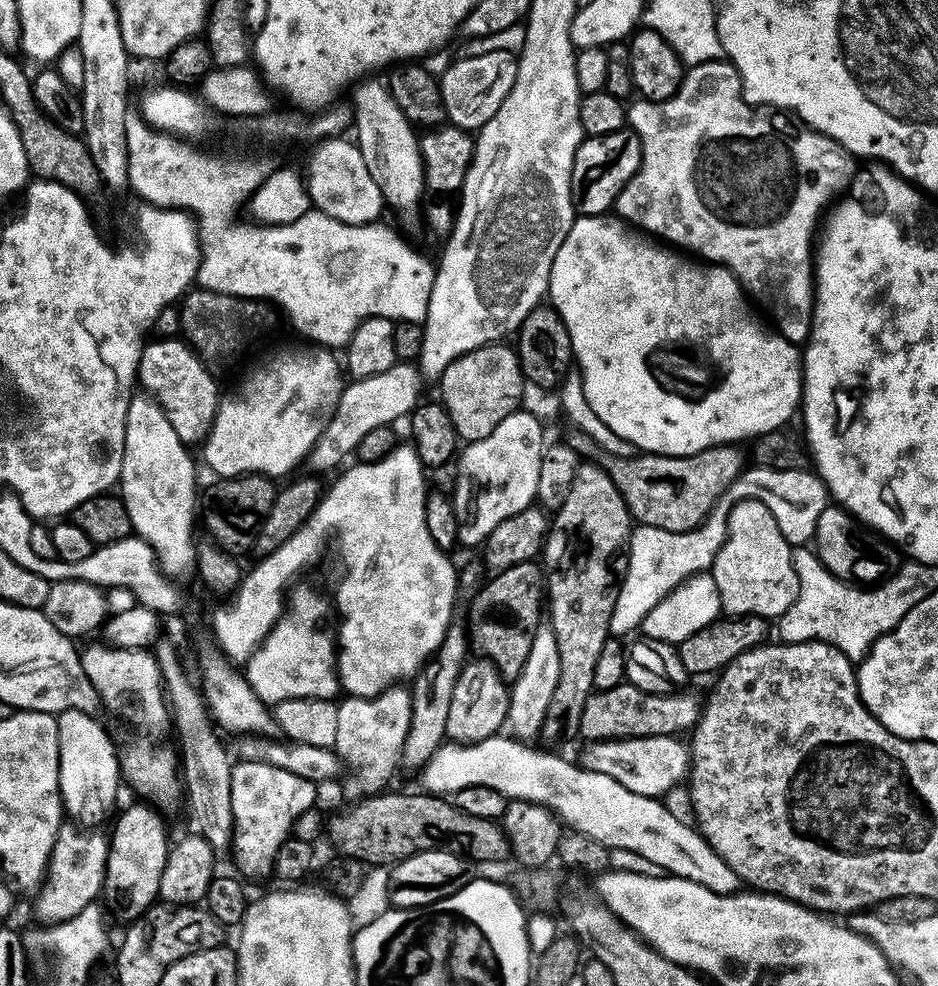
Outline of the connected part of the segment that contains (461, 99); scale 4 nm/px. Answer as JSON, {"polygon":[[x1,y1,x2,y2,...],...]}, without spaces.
{"polygon":[[493,50,490,54,468,57,461,55,444,73,438,76,441,102,447,119,457,128,479,130,506,102,518,74,517,53]]}

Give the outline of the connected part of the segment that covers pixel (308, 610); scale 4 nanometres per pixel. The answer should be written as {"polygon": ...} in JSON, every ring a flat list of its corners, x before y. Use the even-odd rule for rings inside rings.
{"polygon":[[297,583,291,589,286,600,286,607,279,620,268,632,268,636,252,651,252,656,246,662,246,675,248,684,263,704,275,706,283,700,290,698,318,698,319,700,331,700,341,691,340,673,336,671,337,645,320,629,320,623,330,612,330,600,320,592,315,592,306,585]]}

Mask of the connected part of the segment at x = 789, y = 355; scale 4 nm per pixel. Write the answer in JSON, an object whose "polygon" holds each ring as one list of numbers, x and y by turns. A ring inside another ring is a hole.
{"polygon":[[577,215,573,219,562,246,558,246,558,254,554,254,554,262,548,279,547,295,550,297,551,307,556,309,569,332,574,364,580,373,581,382,584,383,585,400,589,404,590,410,618,438,624,439,626,444,631,444,633,449,639,450,641,453,692,456,696,452,706,451,707,448,715,448,717,445,744,442,740,440,746,439,747,436,755,438,764,432,783,429,787,425,784,423,795,412,797,415,802,404,804,377,802,375,801,349,769,327,767,323,764,325,752,313,753,305,750,303,749,297,729,268,711,262,695,264,694,261,687,260,684,256,687,255,657,242,651,235,641,234,635,227,629,226,615,215]]}

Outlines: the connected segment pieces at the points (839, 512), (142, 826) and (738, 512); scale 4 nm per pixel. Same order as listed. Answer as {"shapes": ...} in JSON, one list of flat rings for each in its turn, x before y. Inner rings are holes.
{"shapes":[[[829,506,822,510,822,514,818,514,814,551,820,565,832,576,857,586,885,584,894,578,902,563,901,553,889,541,879,532,869,530,851,512,845,512,839,506]],[[147,802,135,803,117,818,116,825,110,831,102,889,106,908,108,903,107,911,112,911,123,922,138,919,147,908,157,903,159,883,168,862,170,847,168,828,164,825,165,817]],[[740,500,735,504,728,515,728,533,710,569,714,586,718,586,721,609,728,616,783,616,798,598,792,549,763,502]]]}

